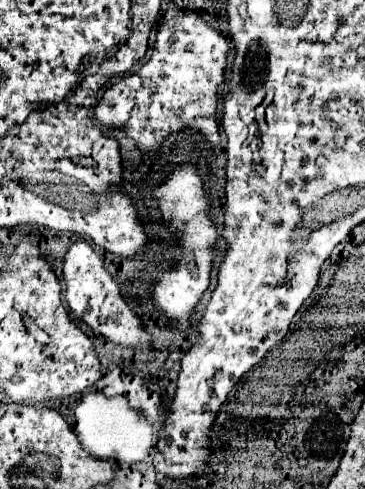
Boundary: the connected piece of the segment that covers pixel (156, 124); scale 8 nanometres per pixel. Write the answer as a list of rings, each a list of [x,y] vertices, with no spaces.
[[[198,17],[198,23],[180,23],[180,21],[162,21],[158,25],[152,57],[148,63],[144,63],[136,73],[122,77],[118,83],[110,85],[100,103],[96,105],[96,119],[108,127],[124,129],[130,137],[136,139],[138,147],[150,155],[156,153],[156,147],[170,131],[180,131],[184,127],[192,127],[202,131],[206,137],[208,148],[215,148],[221,143],[218,135],[218,123],[216,123],[216,107],[218,107],[218,87],[224,81],[224,67],[226,67],[226,53],[228,53],[228,41],[226,37],[204,23]]]

